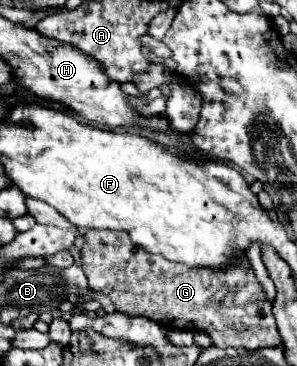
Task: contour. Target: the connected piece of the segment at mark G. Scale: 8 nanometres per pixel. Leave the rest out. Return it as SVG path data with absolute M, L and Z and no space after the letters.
M89 229L81 249L81 267L89 279L89 287L105 293L113 301L117 313L141 315L161 323L165 329L205 331L219 349L261 349L281 345L271 303L255 279L249 261L227 271L189 269L161 255L149 255L133 247L127 239L117 239L113 231Z

